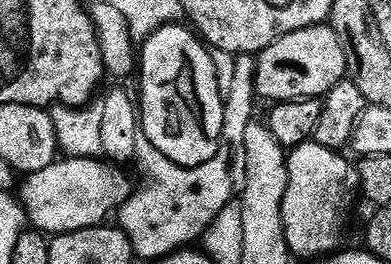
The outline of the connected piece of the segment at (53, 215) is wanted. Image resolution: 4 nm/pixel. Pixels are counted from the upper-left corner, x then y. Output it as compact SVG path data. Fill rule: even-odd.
M61 157L56 163L47 165L47 169L25 175L19 199L25 208L28 222L49 237L102 226L108 220L105 218L109 214L110 218L135 190L135 183L117 171L120 170L101 159Z

